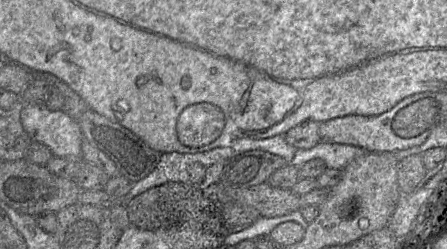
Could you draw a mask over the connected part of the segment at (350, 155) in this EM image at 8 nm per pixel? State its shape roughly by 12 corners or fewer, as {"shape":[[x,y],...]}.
{"shape":[[321,140],[297,149],[289,164],[299,167],[319,158],[342,170],[369,152],[357,146]]}

